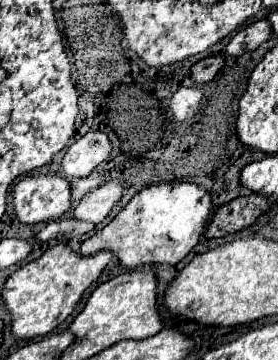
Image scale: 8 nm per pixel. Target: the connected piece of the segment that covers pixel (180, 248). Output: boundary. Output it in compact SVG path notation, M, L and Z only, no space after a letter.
M179 180L153 184L135 194L105 228L85 240L81 244L81 256L93 256L95 252L109 250L119 256L123 266L137 268L145 264L177 264L199 242L211 214L211 196L197 184Z

